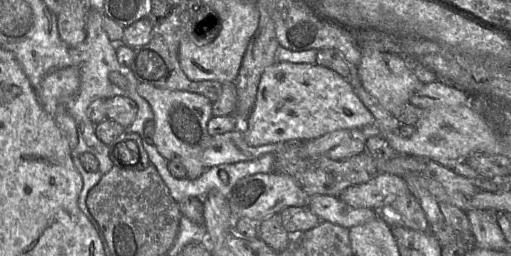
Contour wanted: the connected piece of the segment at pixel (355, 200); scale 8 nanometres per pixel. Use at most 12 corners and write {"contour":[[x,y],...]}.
{"contour":[[378,173],[338,198],[375,210],[410,191],[403,178]]}

